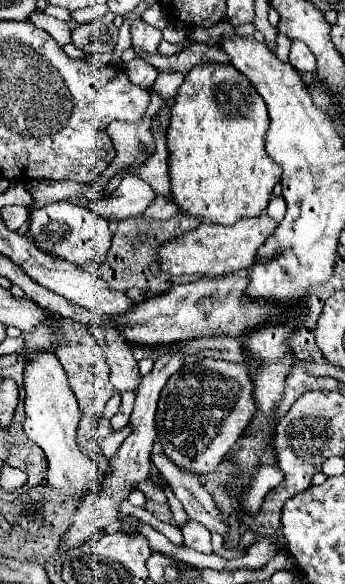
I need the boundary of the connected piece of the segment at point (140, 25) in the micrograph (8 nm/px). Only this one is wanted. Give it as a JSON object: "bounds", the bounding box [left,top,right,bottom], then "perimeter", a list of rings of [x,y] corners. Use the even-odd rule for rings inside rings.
{"bounds":[131,20,163,56],"perimeter":[[[135,20],[131,26],[131,38],[133,38],[133,46],[137,48],[137,56],[149,56],[149,54],[157,54],[157,48],[163,40],[161,30],[145,24],[143,20]]]}

